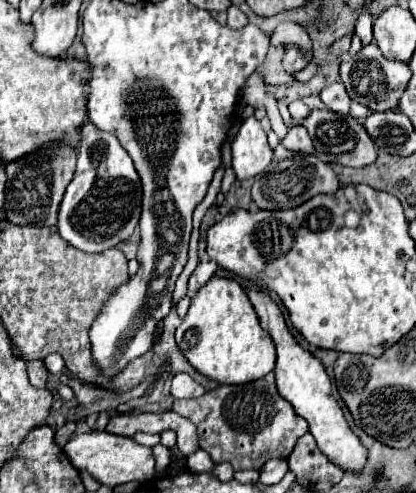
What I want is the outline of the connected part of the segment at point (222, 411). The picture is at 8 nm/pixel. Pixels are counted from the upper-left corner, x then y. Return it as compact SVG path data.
M255 380L241 386L217 386L193 400L175 400L173 412L189 418L199 432L199 446L219 462L229 462L233 470L259 470L271 458L287 458L297 440L309 432L307 422L283 400L275 384Z

